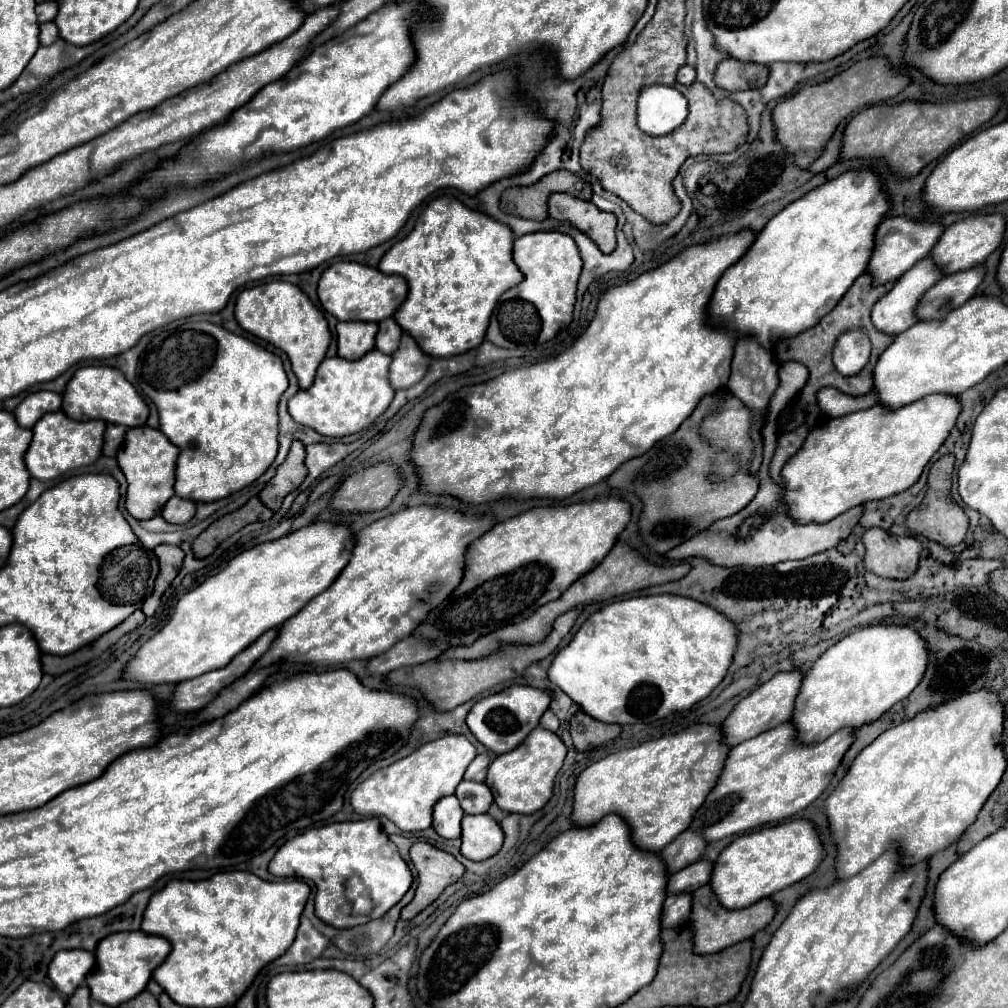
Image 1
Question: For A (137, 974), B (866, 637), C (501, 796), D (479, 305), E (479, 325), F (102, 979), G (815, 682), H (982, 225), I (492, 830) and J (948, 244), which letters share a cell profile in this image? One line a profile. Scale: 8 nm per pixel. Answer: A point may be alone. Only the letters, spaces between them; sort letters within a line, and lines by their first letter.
A F
B G
C
D E
H J
I

